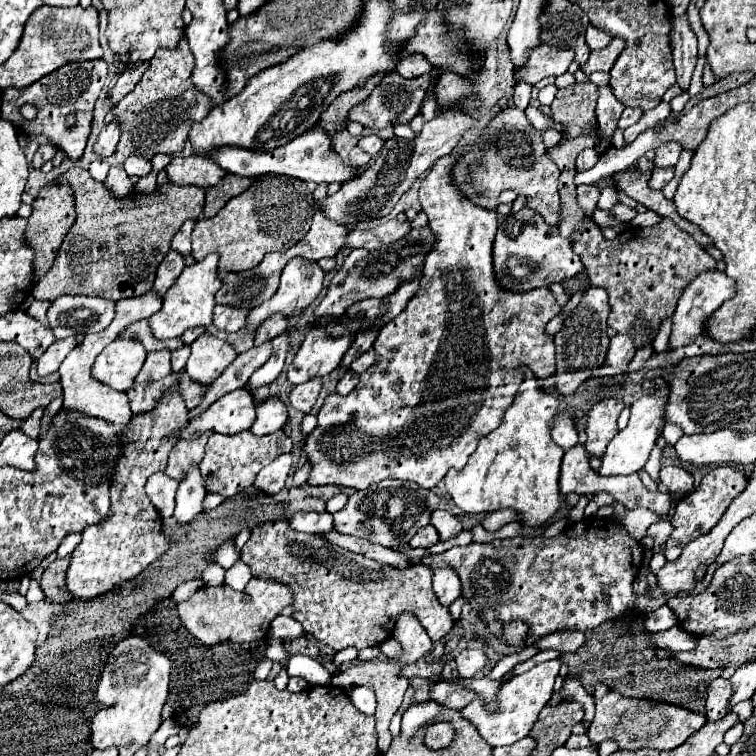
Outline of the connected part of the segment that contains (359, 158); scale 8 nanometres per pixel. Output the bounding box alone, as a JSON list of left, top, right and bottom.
[349,147,371,167]

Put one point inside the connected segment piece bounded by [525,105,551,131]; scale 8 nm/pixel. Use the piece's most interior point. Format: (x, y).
(538, 120)

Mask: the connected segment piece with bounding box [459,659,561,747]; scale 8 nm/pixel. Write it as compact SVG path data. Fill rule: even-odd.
M559 659L545 661L541 665L535 665L531 671L527 671L523 675L517 675L517 677L511 677L509 681L501 683L501 687L497 691L497 709L491 709L491 705L481 695L475 695L475 699L467 707L459 709L461 717L467 719L477 731L481 731L481 737L491 747L511 745L511 743L523 739L529 733L529 729L533 727L533 723L537 719L537 713L551 699L553 681L559 673L559 667L561 667Z

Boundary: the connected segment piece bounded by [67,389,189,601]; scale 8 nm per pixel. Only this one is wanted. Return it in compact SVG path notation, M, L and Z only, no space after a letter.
M173 389L153 413L131 419L129 433L125 435L125 453L121 453L121 465L117 465L117 473L113 475L109 517L97 525L89 525L83 531L81 543L71 553L67 591L73 595L73 601L91 601L115 591L121 583L135 579L169 549L169 537L161 529L161 515L155 505L151 505L143 487L153 473L165 469L169 451L175 445L171 431L181 431L187 423L187 409L177 389Z

